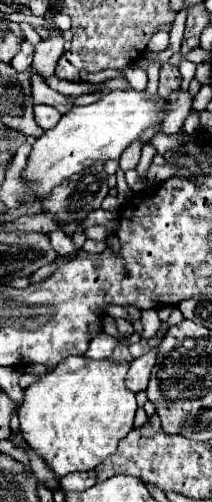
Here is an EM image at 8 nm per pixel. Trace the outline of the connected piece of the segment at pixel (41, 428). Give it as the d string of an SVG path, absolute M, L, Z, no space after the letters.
M68 356L52 372L42 376L36 384L24 390L24 402L18 408L20 434L40 458L46 460L56 476L72 472L94 470L102 460L116 452L118 442L132 430L136 414L136 396L124 386L128 364L114 364L112 360L90 360L84 356Z

